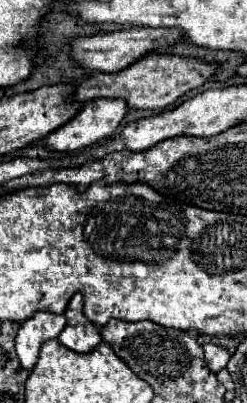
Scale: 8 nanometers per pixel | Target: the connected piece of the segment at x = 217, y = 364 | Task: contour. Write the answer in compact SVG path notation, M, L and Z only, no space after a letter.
M206 343L204 345L204 359L206 359L206 365L210 367L210 371L218 373L220 369L226 367L230 355L228 355L228 351L224 347L214 345L214 343Z

